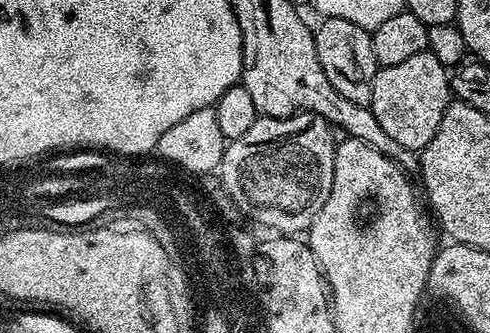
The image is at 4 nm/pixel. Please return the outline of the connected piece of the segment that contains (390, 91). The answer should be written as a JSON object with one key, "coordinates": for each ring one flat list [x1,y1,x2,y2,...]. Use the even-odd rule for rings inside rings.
{"coordinates":[[427,49,410,56,403,64,379,67,372,81,371,110,385,130,402,144,417,152,424,150,438,132,442,116,453,101,449,67,443,66]]}

